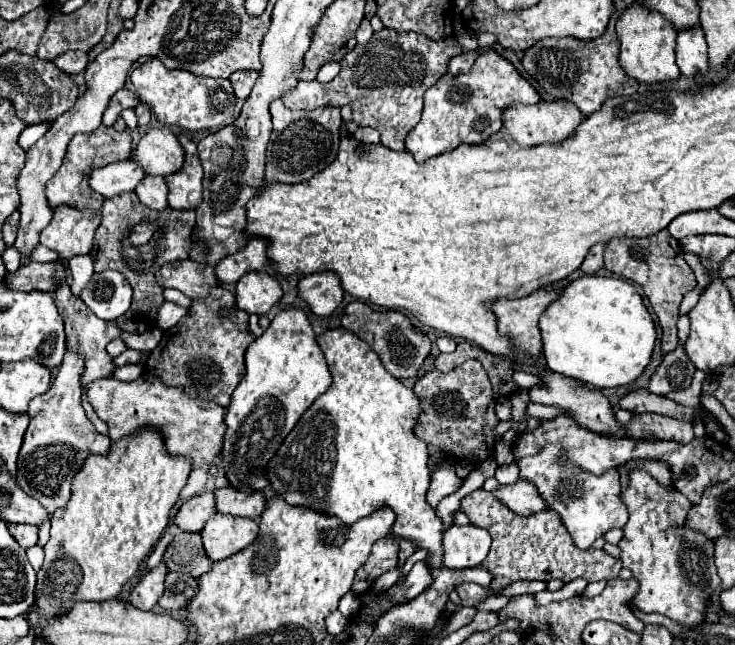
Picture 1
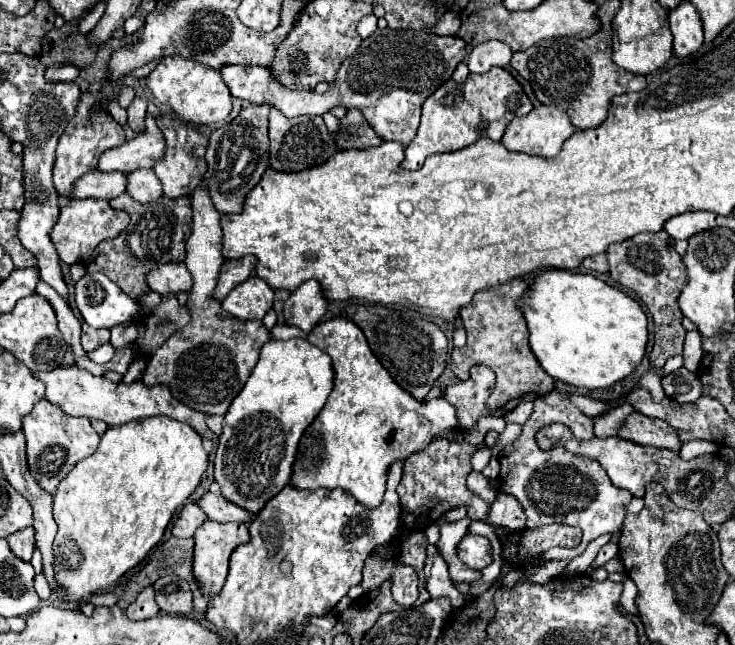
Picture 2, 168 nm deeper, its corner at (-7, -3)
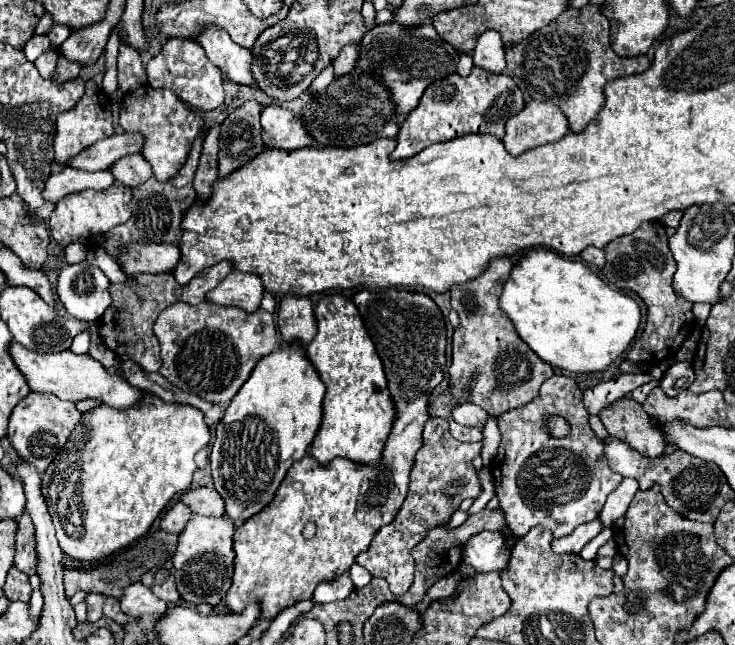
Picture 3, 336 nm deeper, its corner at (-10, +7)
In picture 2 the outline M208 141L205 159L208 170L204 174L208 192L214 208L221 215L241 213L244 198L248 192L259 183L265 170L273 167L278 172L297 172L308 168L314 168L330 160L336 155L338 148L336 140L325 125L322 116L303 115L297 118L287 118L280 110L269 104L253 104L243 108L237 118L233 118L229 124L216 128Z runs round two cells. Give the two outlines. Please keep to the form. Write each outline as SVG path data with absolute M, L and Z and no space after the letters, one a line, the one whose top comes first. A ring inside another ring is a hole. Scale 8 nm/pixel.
M250 103L229 124L216 128L209 138L205 156L208 170L204 179L214 208L221 215L241 213L245 196L270 167L268 114L271 107Z
M271 107L268 114L268 136L270 140L270 167L278 172L297 172L314 168L336 155L336 140L325 125L322 116L303 115L287 118L277 108Z

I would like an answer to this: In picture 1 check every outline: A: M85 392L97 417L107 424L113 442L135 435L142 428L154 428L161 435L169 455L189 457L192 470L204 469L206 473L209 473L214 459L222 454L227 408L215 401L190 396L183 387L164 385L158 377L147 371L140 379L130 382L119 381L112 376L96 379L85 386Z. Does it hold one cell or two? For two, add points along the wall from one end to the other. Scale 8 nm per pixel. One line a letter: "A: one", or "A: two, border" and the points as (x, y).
A: one

